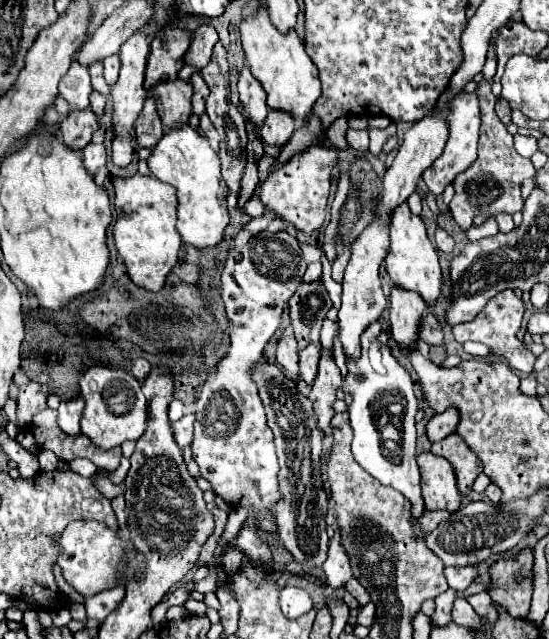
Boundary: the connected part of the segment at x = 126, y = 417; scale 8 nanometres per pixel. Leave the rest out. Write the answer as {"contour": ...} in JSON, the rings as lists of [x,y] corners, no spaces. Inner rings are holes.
{"contour":[[[91,367],[79,381],[81,395],[85,399],[85,411],[81,419],[81,431],[85,435],[87,427],[95,433],[93,445],[101,449],[113,449],[125,441],[137,441],[145,431],[147,421],[147,399],[141,393],[141,383],[121,369],[107,367]],[[91,419],[91,425],[89,425]]]}

